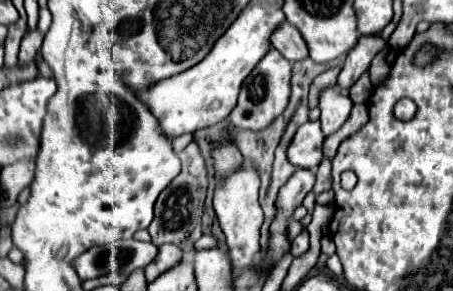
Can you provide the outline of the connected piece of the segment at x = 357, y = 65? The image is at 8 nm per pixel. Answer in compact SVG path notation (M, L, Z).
M361 36L353 50L349 50L337 84L341 88L351 88L357 82L357 78L369 68L375 52L379 52L383 46L385 40L381 36Z

